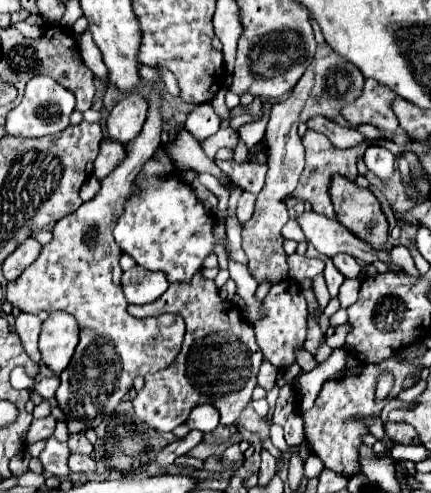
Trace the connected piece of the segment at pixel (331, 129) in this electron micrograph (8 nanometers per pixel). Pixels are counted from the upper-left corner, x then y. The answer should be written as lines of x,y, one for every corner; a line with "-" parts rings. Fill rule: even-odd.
314,116
308,120
308,128
316,130
320,134
324,134
336,148
352,148
360,142
364,142
366,138
362,134
358,134
354,128
344,128
338,126
336,122
324,118
324,116

